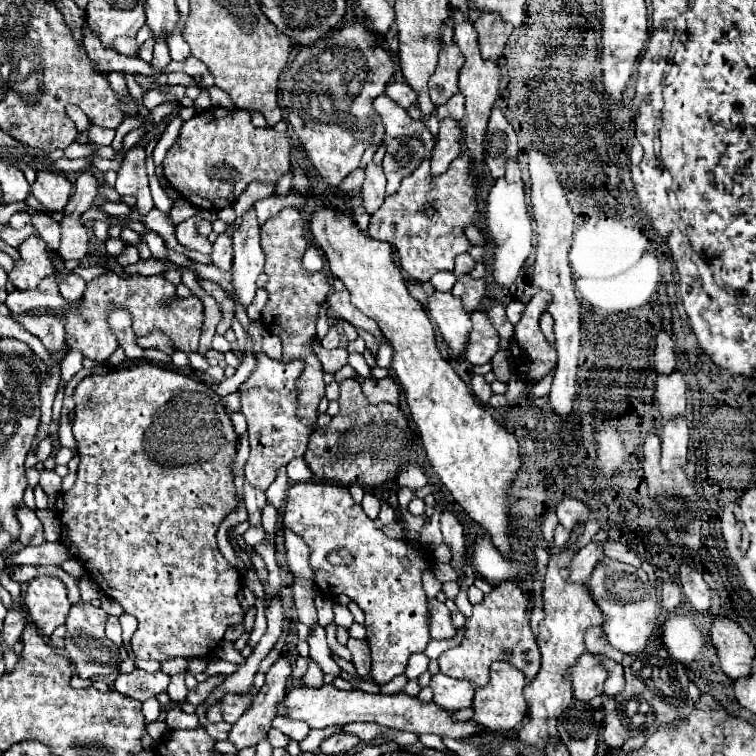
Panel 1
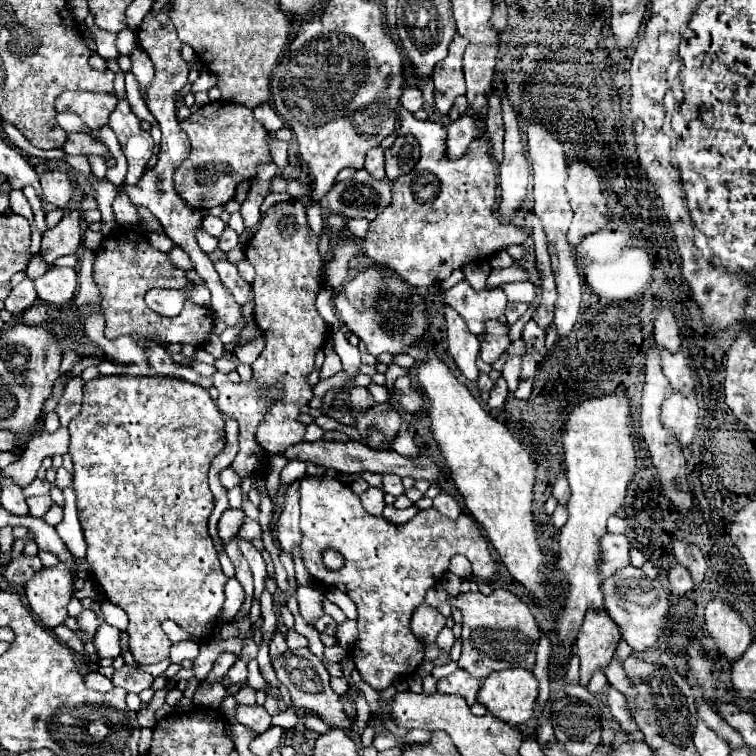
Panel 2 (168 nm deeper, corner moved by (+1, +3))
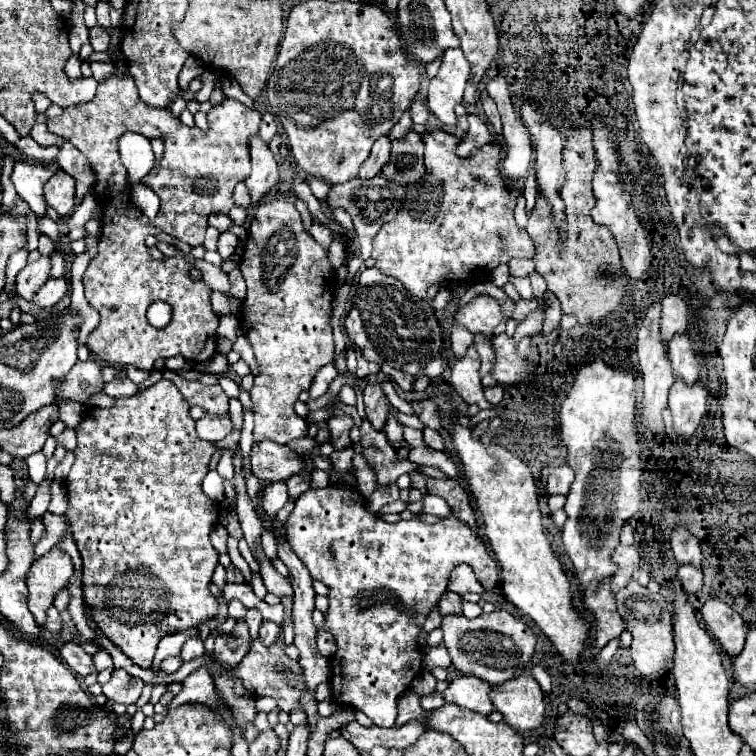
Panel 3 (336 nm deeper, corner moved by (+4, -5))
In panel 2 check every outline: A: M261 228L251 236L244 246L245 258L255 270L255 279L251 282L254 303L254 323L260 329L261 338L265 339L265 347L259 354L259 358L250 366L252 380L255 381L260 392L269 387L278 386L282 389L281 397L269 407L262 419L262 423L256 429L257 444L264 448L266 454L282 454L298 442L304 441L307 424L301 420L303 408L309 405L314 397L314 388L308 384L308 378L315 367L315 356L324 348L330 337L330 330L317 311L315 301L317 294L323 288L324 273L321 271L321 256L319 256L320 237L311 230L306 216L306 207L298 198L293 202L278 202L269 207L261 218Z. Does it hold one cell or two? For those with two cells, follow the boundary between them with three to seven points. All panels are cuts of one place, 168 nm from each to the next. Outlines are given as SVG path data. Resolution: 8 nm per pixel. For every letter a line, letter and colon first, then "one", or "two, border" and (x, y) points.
A: one

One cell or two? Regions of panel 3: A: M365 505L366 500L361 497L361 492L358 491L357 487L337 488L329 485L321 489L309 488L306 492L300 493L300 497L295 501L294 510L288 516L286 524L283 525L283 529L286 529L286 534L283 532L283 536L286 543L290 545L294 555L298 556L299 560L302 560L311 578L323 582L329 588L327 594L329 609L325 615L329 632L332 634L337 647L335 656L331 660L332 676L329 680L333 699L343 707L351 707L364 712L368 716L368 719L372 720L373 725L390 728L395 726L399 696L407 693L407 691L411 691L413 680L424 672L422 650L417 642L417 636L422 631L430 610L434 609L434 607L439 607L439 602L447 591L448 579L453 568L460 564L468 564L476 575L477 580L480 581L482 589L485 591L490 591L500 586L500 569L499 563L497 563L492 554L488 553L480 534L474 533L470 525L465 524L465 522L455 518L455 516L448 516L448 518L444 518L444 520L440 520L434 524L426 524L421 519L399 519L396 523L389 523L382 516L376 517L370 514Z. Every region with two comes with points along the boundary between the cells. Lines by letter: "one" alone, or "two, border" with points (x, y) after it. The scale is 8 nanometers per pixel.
A: one

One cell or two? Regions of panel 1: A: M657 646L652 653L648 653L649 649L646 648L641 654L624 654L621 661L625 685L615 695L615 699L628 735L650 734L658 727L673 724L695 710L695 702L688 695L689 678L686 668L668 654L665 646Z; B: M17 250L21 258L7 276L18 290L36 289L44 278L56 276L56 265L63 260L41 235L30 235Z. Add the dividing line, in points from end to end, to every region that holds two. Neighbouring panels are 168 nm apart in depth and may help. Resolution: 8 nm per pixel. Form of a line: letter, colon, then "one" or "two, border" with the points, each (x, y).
A: one
B: one

